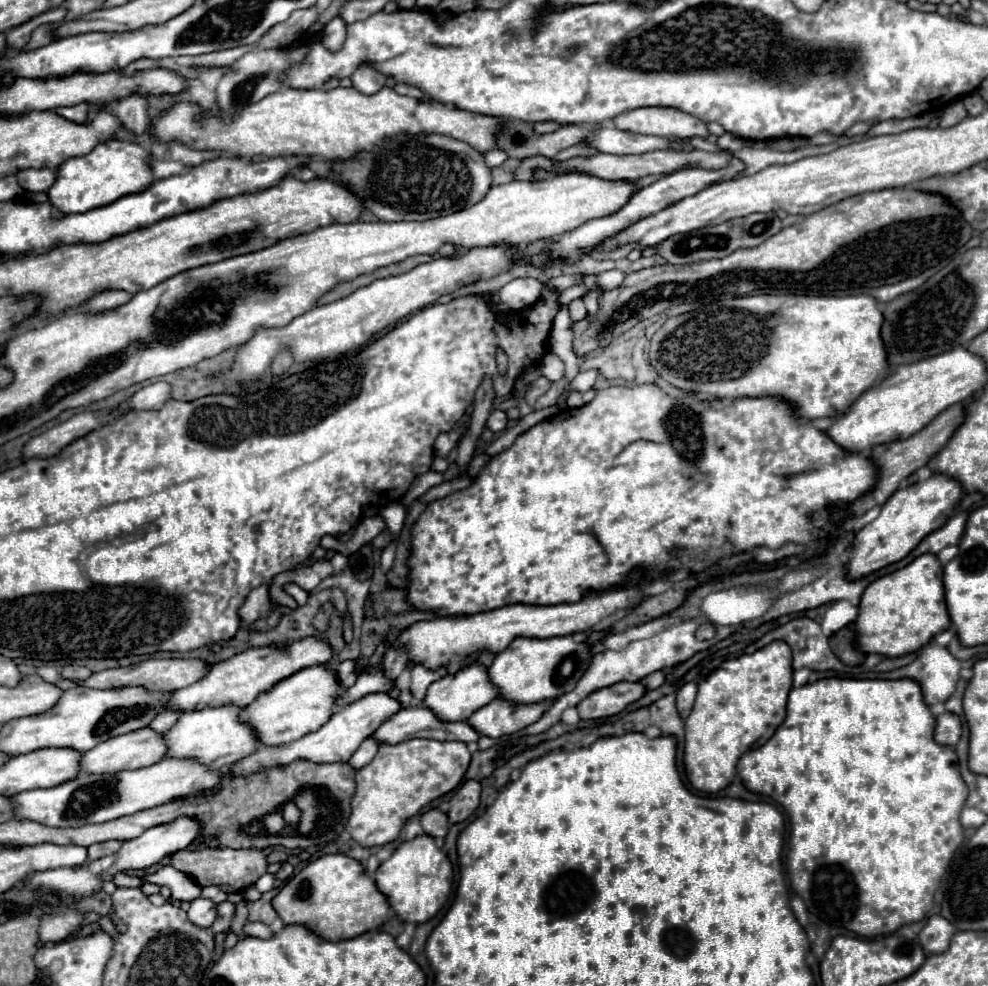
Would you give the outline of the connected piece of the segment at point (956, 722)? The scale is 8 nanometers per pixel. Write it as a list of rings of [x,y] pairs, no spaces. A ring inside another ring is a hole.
[[[944,712],[936,718],[936,732],[934,732],[934,740],[942,746],[956,746],[960,736],[962,736],[962,722],[956,714],[952,712]]]

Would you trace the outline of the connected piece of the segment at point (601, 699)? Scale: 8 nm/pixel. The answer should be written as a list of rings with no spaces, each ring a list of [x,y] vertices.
[[[622,682],[622,684],[612,684],[608,688],[600,688],[578,704],[580,718],[596,720],[596,718],[614,716],[622,712],[628,704],[642,698],[644,692],[646,686],[642,682]]]

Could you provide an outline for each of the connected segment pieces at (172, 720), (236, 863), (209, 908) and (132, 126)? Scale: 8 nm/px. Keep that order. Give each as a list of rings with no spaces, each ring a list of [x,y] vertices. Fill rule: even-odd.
[[[168,710],[168,712],[162,712],[162,714],[158,714],[150,724],[148,724],[148,728],[154,728],[154,732],[166,732],[166,730],[170,730],[174,724],[176,724],[176,720],[182,716],[182,712],[172,712],[172,710]]]
[[[180,850],[176,854],[172,854],[172,866],[188,876],[192,876],[200,886],[220,886],[224,892],[238,892],[244,888],[250,888],[256,884],[256,880],[266,874],[268,870],[268,862],[262,850]]]
[[[196,898],[196,900],[192,900],[192,906],[188,910],[188,918],[196,926],[210,928],[212,922],[216,920],[216,904],[208,898]]]
[[[126,96],[126,100],[116,100],[110,112],[120,118],[122,126],[138,136],[146,134],[148,128],[148,100],[144,96]]]

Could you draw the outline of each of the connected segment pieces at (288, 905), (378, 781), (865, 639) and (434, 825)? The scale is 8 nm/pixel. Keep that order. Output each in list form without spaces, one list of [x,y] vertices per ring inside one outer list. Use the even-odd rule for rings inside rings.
[[[328,854],[304,866],[274,898],[272,906],[282,922],[300,924],[324,940],[340,942],[378,930],[386,922],[388,900],[376,888],[364,866],[344,854]]]
[[[412,738],[394,746],[382,744],[374,760],[356,772],[356,790],[350,802],[352,812],[344,830],[364,848],[394,842],[408,818],[460,784],[468,764],[470,752],[464,742]]]
[[[922,554],[908,566],[874,580],[860,602],[856,620],[858,648],[866,654],[904,656],[920,650],[936,634],[950,628],[950,616],[944,600],[942,564],[936,554]]]
[[[438,808],[424,812],[420,816],[420,824],[422,824],[424,832],[432,838],[444,838],[448,832],[448,816]]]

